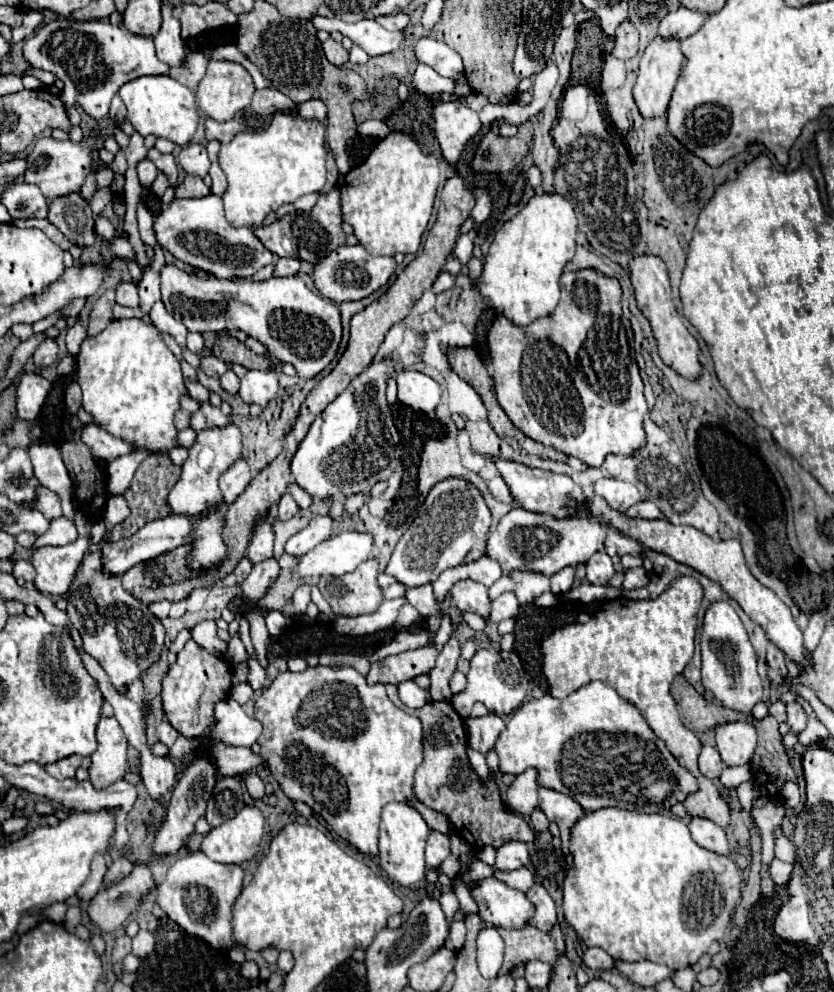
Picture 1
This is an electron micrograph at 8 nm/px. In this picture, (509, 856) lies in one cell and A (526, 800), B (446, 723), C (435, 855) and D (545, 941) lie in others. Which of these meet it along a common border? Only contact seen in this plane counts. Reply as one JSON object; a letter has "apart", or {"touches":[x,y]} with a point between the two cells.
{"A":"apart","B":{"touches":[511,841]},"C":"apart","D":"apart"}

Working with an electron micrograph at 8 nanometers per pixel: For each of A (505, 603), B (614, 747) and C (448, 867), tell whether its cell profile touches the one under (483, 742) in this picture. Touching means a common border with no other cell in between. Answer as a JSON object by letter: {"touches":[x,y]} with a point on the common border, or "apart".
{"A":"apart","B":{"touches":[500,732]},"C":"apart"}

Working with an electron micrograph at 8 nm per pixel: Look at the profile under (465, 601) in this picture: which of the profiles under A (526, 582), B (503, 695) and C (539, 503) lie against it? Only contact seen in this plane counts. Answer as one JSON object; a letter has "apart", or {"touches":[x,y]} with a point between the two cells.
{"A":{"touches":[488,594]},"B":"apart","C":"apart"}

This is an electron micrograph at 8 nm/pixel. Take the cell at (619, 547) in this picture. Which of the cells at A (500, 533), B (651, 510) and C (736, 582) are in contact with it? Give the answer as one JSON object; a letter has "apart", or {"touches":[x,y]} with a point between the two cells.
{"A":{"touches":[605,539]},"B":"apart","C":{"touches":[627,536]}}

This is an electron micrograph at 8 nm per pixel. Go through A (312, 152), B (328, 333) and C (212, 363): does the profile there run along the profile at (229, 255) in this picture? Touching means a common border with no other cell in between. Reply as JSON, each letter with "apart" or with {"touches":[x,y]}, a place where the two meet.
{"A":{"touches":[228,221]},"B":{"touches":[218,277]},"C":"apart"}

